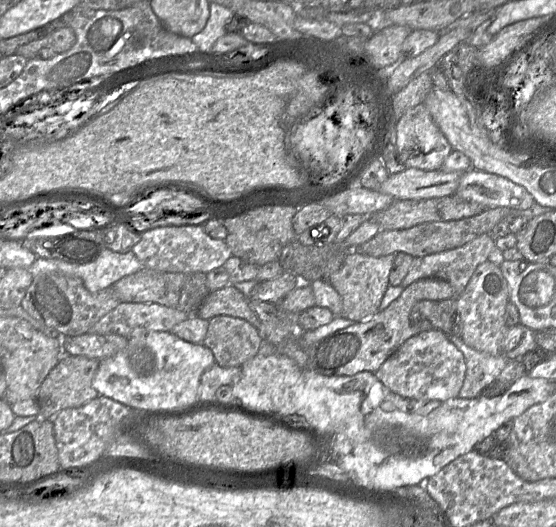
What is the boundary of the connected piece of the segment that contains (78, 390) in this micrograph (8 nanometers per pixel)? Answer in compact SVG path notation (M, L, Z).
M63 355L38 389L36 400L39 404L39 415L37 416L53 419L63 409L80 407L98 397L99 394L93 387L92 381L99 361L86 356Z

